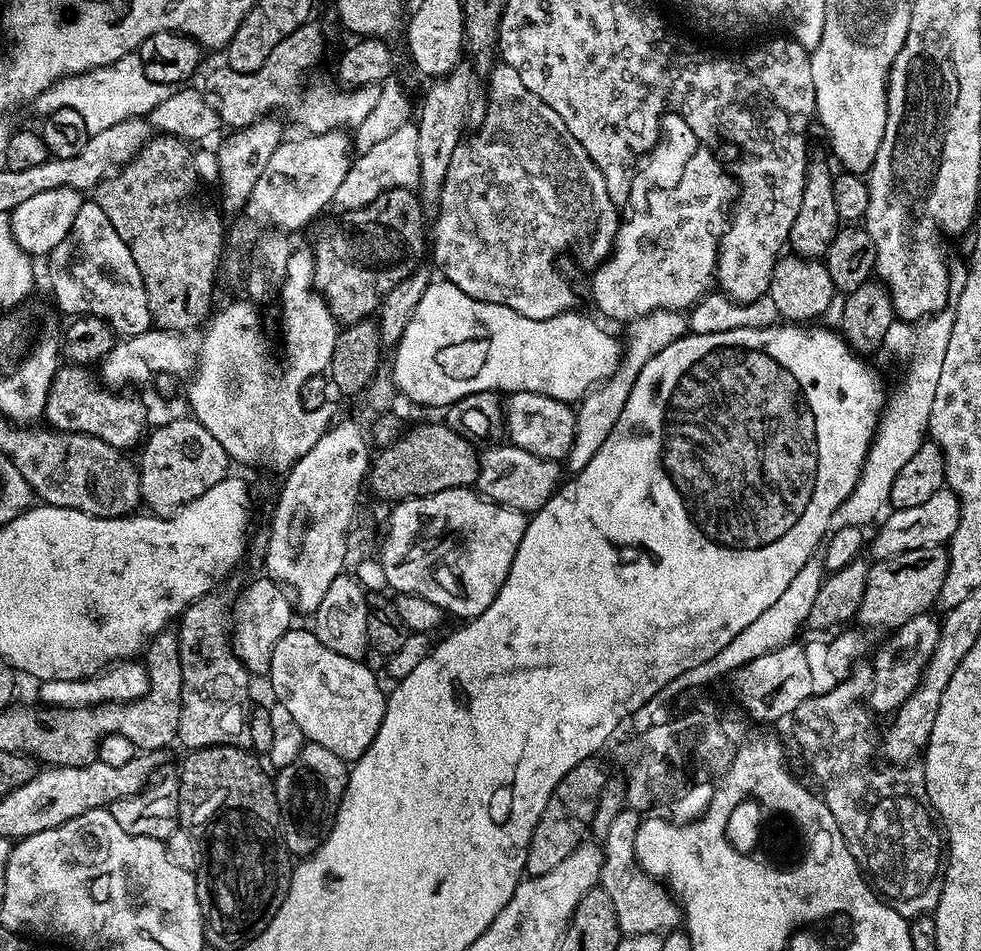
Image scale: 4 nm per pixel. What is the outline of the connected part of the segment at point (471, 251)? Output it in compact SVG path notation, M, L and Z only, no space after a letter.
M503 62L497 63L488 73L486 83L488 83L488 92L486 91L488 109L484 120L475 129L476 137L473 138L472 145L468 149L466 149L467 147L463 149L464 177L461 180L453 179L451 181L452 208L442 209L443 207L441 207L435 213L435 215L437 214L436 233L433 236L431 233L430 240L431 243L432 240L436 243L436 264L440 267L439 275L454 286L458 286L458 290L470 294L470 298L477 298L479 301L490 302L494 305L504 305L508 309L522 314L523 317L542 321L571 311L575 307L576 296L573 290L567 280L556 270L556 260L560 254L572 252L580 263L589 268L604 263L611 255L613 242L616 240L617 230L620 227L622 212L610 198L610 194L606 190L606 178L602 174L602 170L598 170L598 166L594 166L594 162L590 158L590 154L586 154L582 142L578 142L578 138L574 138L574 134L570 134L570 130L566 130L566 122L562 122L562 118L558 118L558 114L554 114L554 110L550 106L546 106L546 102L542 102L542 98L530 94L530 90L526 90L526 86L522 86L522 78L518 78L518 70L514 70L514 66Z

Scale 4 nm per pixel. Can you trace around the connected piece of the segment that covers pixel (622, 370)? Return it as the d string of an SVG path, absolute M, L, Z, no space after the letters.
M652 311L642 318L629 321L625 328L626 338L624 337L620 362L614 374L603 384L592 388L577 405L575 442L566 458L566 466L568 464L571 473L575 474L584 469L598 447L602 446L607 432L618 420L618 414L625 406L626 398L629 397L630 390L633 389L633 384L646 362L658 354L659 350L664 350L670 342L680 340L688 332L687 317L681 311Z

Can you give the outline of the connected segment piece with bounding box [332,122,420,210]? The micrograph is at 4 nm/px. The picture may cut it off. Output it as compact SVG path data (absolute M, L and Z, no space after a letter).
M409 122L398 126L394 134L390 134L382 142L370 146L370 150L359 153L352 165L346 170L346 178L342 178L342 186L338 186L338 194L334 194L332 204L340 210L364 208L374 198L392 188L415 189L420 183L420 162L418 160L418 130L416 124Z

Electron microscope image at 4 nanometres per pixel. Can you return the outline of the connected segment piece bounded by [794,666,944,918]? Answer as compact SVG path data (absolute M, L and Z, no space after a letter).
M857 666L853 668L852 675L849 676L847 680L843 680L838 686L834 686L834 690L830 690L821 696L815 696L814 698L806 698L806 702L802 702L802 706L796 708L794 713L794 721L796 720L796 740L800 743L802 751L809 752L809 754L812 755L812 772L816 775L817 782L824 787L822 798L826 802L830 814L834 814L834 822L838 822L838 830L842 830L842 838L846 842L850 854L854 854L854 858L860 864L861 872L863 872L865 877L870 881L872 887L876 889L877 893L879 893L883 899L891 903L892 908L898 914L902 914L906 918L927 916L935 913L938 902L940 901L940 891L944 885L942 879L942 836L938 831L937 825L934 823L934 813L928 802L923 763L909 762L899 766L884 766L888 768L875 768L875 766L871 764L872 755L874 755L875 752L877 755L878 752L878 732L876 736L876 728L872 725L872 719L874 719L873 713L863 699L860 698L859 700L859 696L861 695L861 697L863 697L865 695L866 689L873 679L874 672L871 667L864 667L865 666Z

